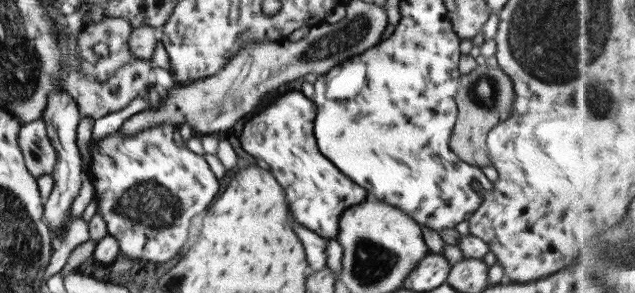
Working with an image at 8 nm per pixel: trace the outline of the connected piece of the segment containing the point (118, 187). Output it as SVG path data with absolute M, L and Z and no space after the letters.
M158 123L158 125L152 125L134 133L132 135L124 135L120 133L118 129L103 138L96 141L88 142L88 152L90 152L90 161L86 166L87 180L90 180L92 188L94 188L93 197L96 198L96 214L100 214L100 218L104 220L106 224L106 232L110 234L116 242L118 242L118 251L126 258L136 258L137 260L148 260L149 262L154 262L159 265L166 260L171 259L178 253L187 239L188 225L190 219L196 216L202 210L207 209L209 204L212 204L214 196L218 194L220 190L220 184L218 179L214 177L214 174L208 169L206 161L200 155L196 155L191 152L185 144L184 139L178 133L178 129L174 125L168 125L166 123Z

